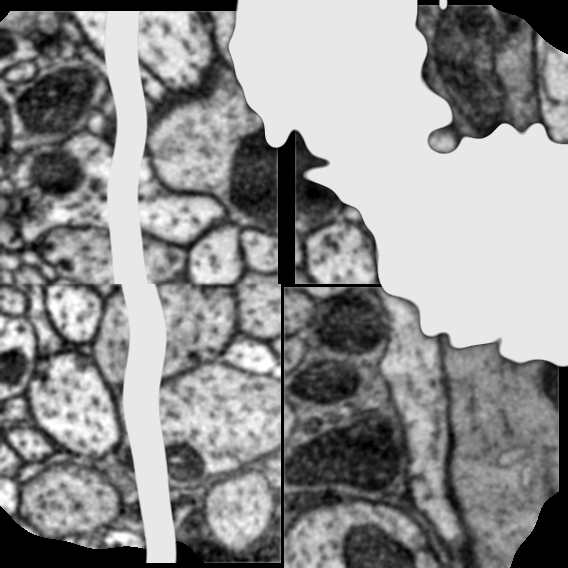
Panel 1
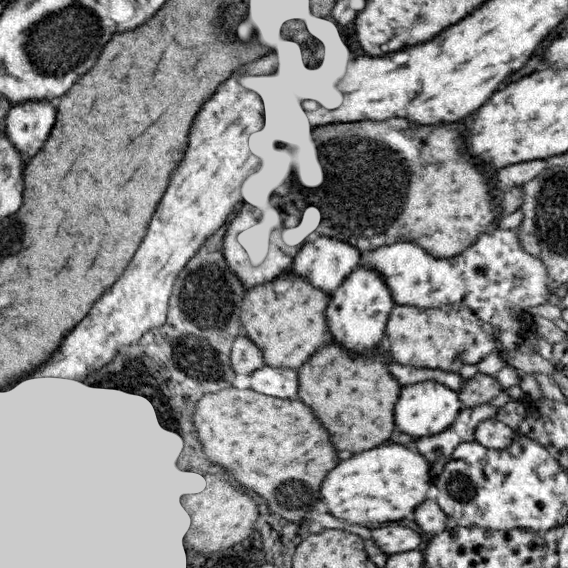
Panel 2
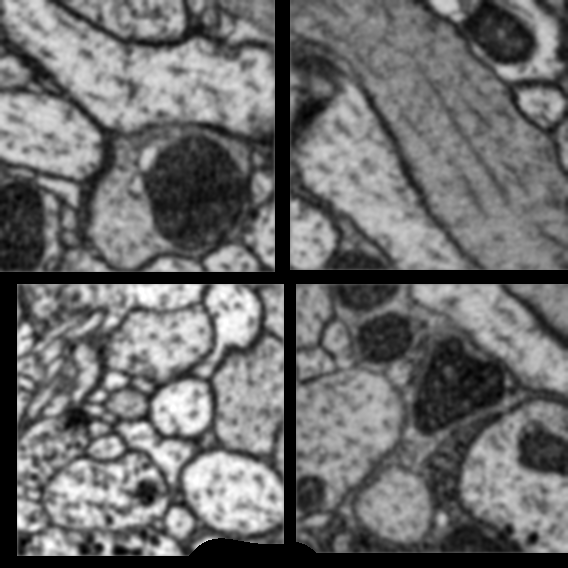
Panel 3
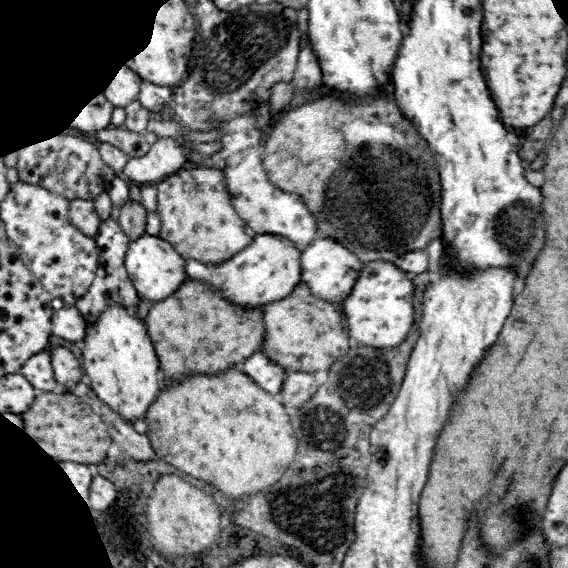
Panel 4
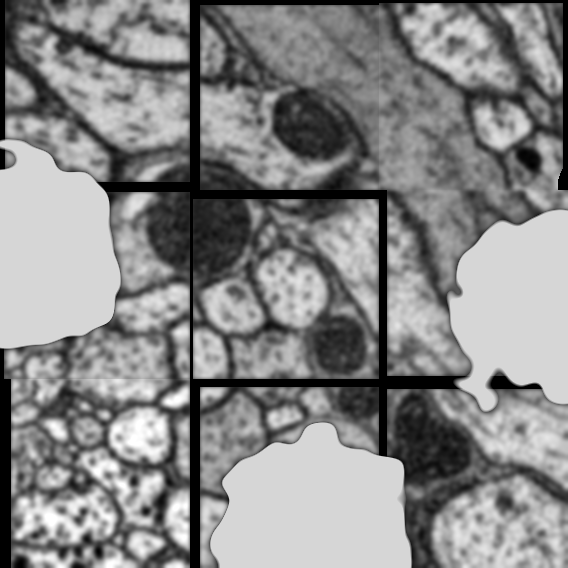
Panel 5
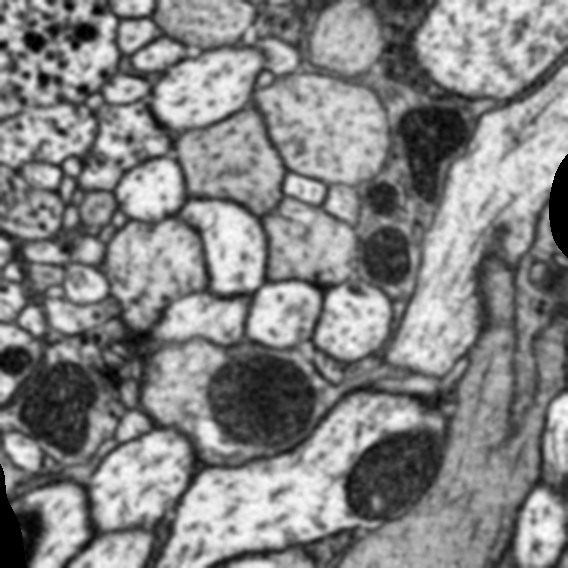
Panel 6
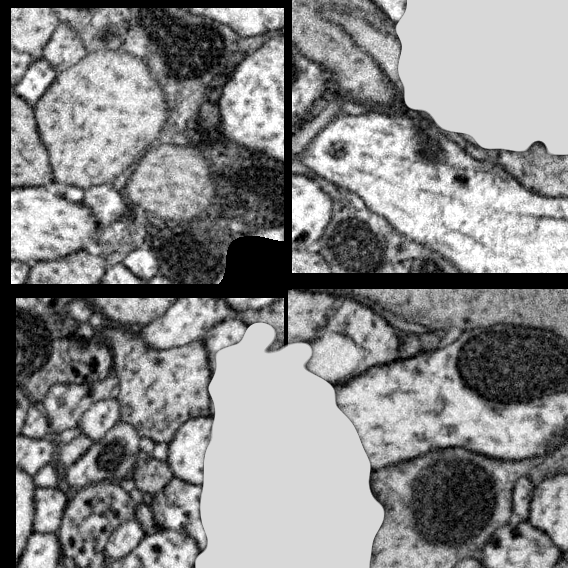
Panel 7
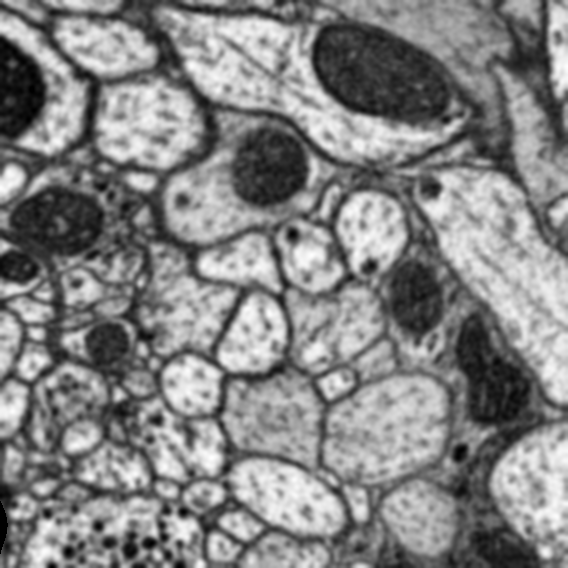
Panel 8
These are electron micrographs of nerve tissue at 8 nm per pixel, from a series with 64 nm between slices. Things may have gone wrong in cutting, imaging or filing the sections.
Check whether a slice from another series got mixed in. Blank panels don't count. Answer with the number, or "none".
none

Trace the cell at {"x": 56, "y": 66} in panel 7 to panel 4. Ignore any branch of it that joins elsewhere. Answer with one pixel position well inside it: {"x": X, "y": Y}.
{"x": 298, "y": 387}

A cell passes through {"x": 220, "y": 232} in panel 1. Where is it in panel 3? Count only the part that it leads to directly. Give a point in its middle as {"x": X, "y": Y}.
{"x": 235, "y": 309}

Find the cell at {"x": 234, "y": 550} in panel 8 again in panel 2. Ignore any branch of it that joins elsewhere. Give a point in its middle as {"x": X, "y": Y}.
{"x": 406, "y": 567}

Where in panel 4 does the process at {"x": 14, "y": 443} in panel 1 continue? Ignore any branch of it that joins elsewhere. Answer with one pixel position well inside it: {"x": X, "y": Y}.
{"x": 66, "y": 367}

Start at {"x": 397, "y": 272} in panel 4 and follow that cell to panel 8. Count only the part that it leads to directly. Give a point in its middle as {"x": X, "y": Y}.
{"x": 372, "y": 230}

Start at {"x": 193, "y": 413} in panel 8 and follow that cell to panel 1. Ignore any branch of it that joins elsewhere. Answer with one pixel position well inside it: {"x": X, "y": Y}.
{"x": 76, "y": 312}

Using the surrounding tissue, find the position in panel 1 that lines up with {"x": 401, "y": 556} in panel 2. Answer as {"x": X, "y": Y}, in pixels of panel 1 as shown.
{"x": 16, "y": 458}

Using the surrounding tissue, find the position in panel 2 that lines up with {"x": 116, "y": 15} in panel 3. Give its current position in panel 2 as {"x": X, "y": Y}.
{"x": 435, "y": 14}

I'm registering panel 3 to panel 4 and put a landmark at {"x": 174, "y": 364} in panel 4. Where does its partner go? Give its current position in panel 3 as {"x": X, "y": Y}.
{"x": 271, "y": 447}

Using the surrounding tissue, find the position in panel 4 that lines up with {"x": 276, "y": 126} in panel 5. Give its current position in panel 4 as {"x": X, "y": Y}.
{"x": 499, "y": 205}

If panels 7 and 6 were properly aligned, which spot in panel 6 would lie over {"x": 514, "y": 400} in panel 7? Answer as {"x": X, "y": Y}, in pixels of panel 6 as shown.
{"x": 376, "y": 442}

